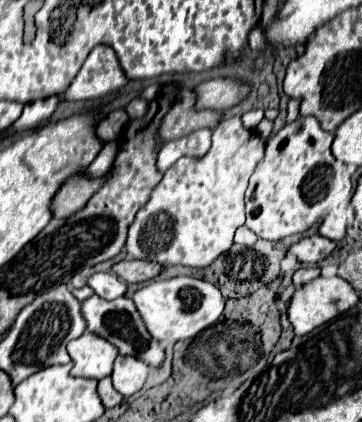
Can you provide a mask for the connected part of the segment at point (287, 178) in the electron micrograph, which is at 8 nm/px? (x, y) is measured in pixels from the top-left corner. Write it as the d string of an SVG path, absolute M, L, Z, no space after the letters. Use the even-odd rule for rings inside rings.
M298 117L294 123L284 125L272 141L266 145L266 153L262 161L256 165L250 185L246 189L246 227L254 231L260 239L280 241L294 233L308 231L316 221L322 219L322 201L326 199L332 183L334 183L334 163L336 159L330 153L334 135L324 131L314 117Z

